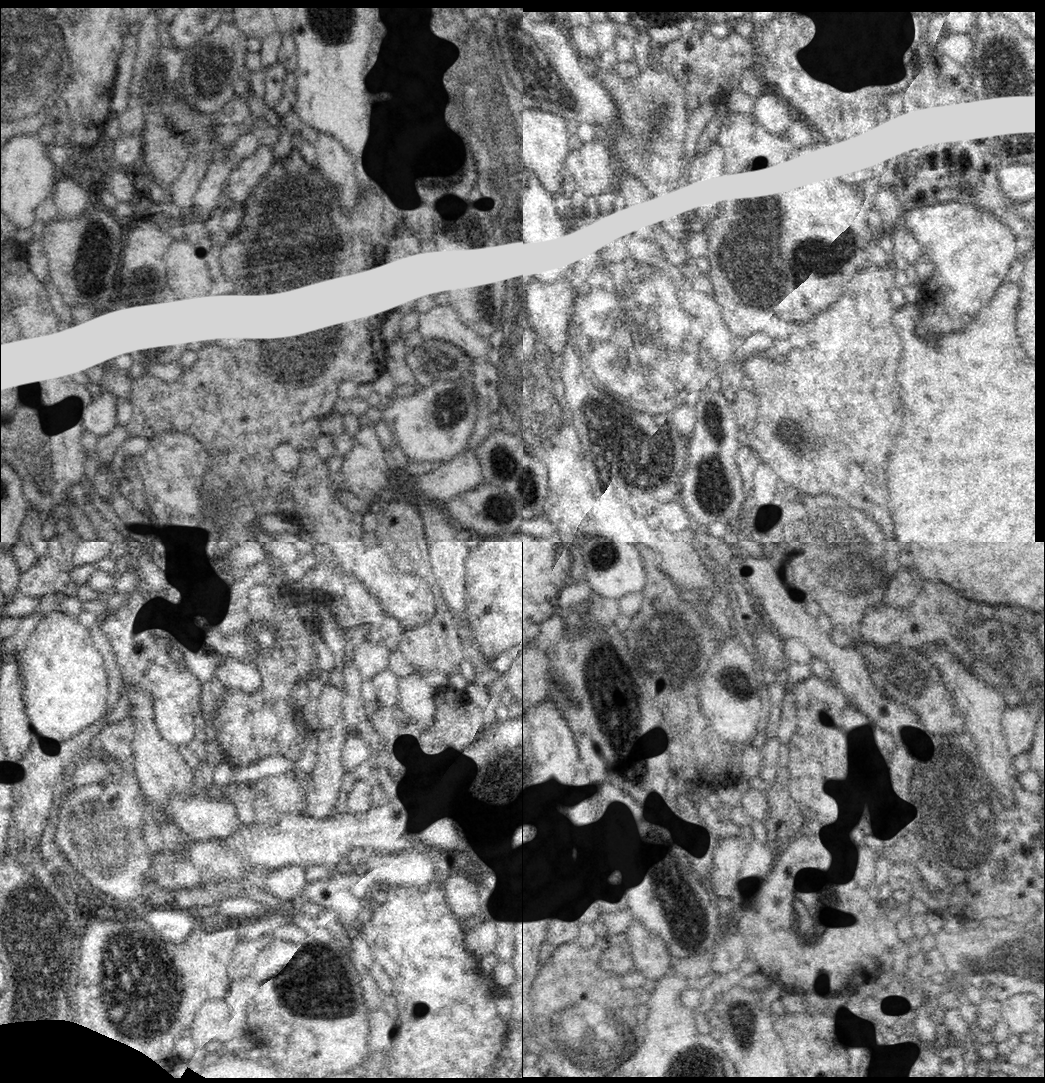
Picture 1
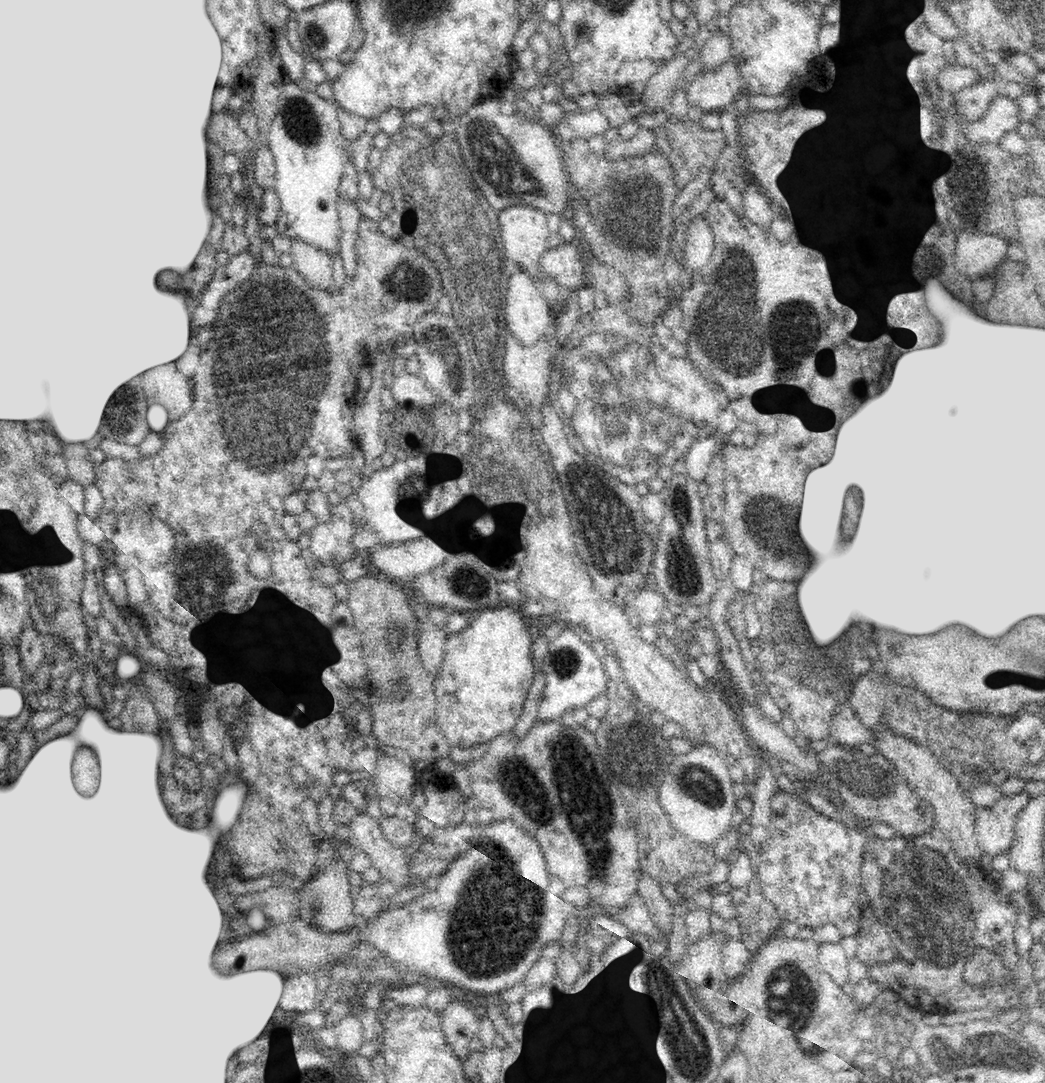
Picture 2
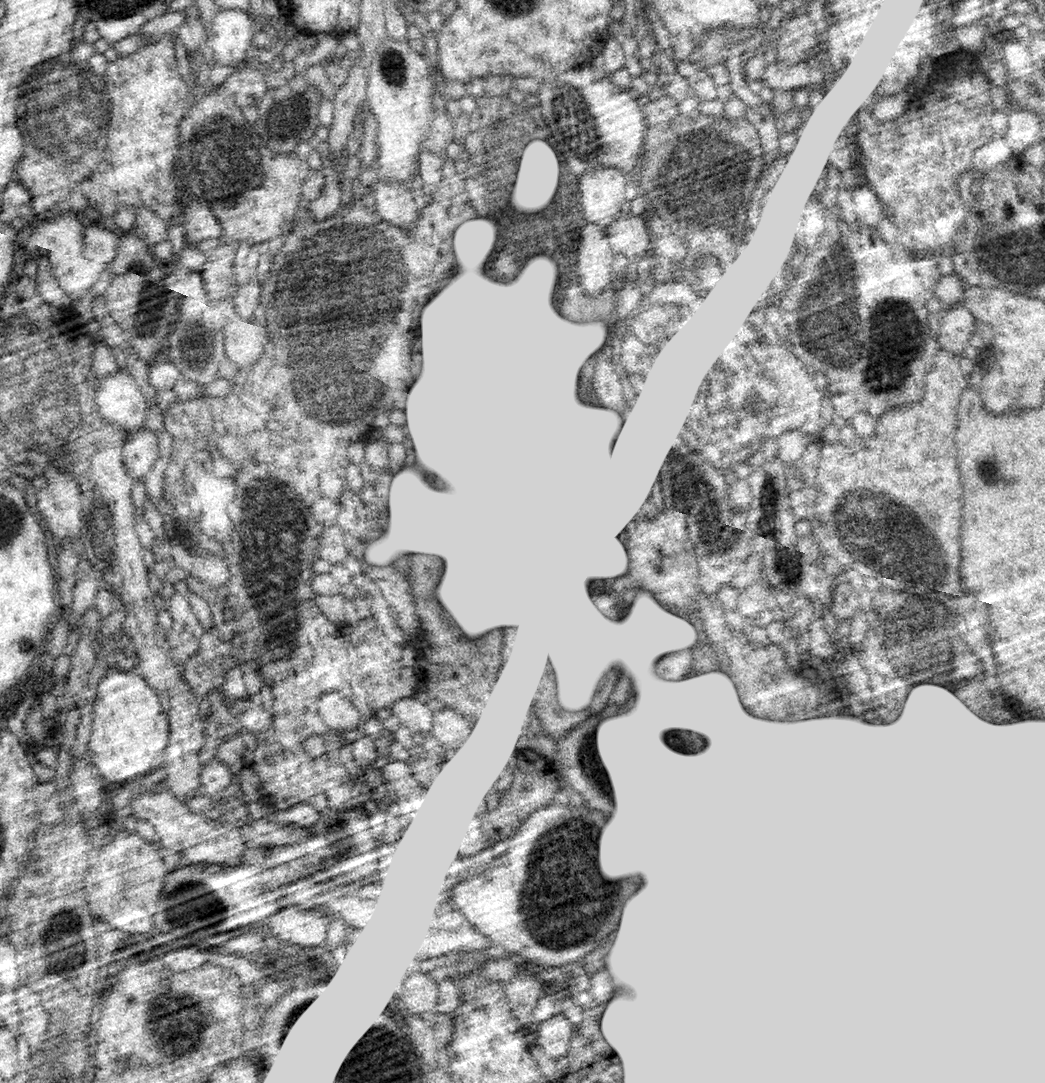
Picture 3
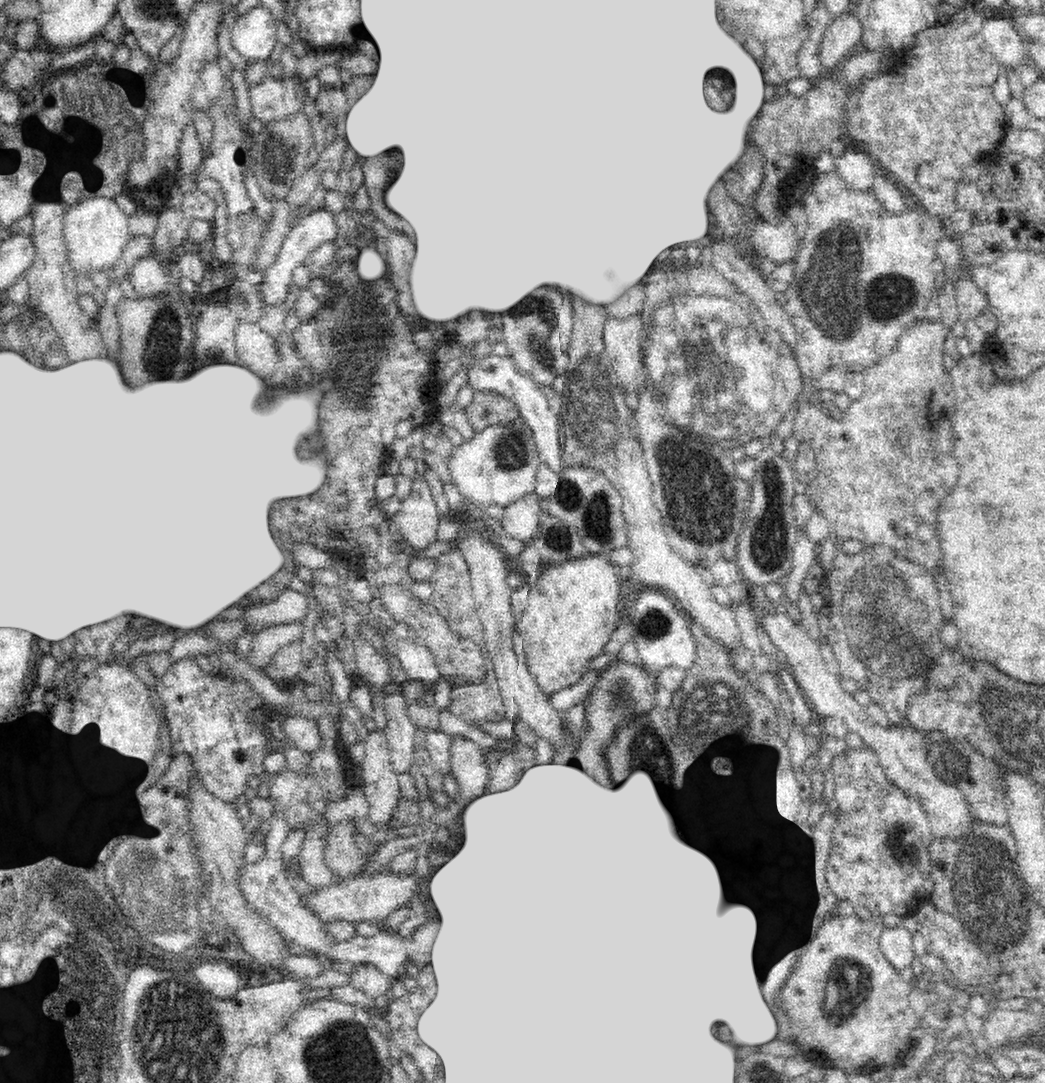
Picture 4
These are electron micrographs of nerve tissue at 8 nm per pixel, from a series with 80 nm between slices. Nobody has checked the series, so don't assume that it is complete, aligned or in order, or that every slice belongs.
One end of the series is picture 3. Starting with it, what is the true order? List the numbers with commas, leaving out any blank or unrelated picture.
3, 2, 1, 4

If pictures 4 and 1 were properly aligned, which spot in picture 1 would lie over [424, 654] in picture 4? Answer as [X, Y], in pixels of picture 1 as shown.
[372, 596]

